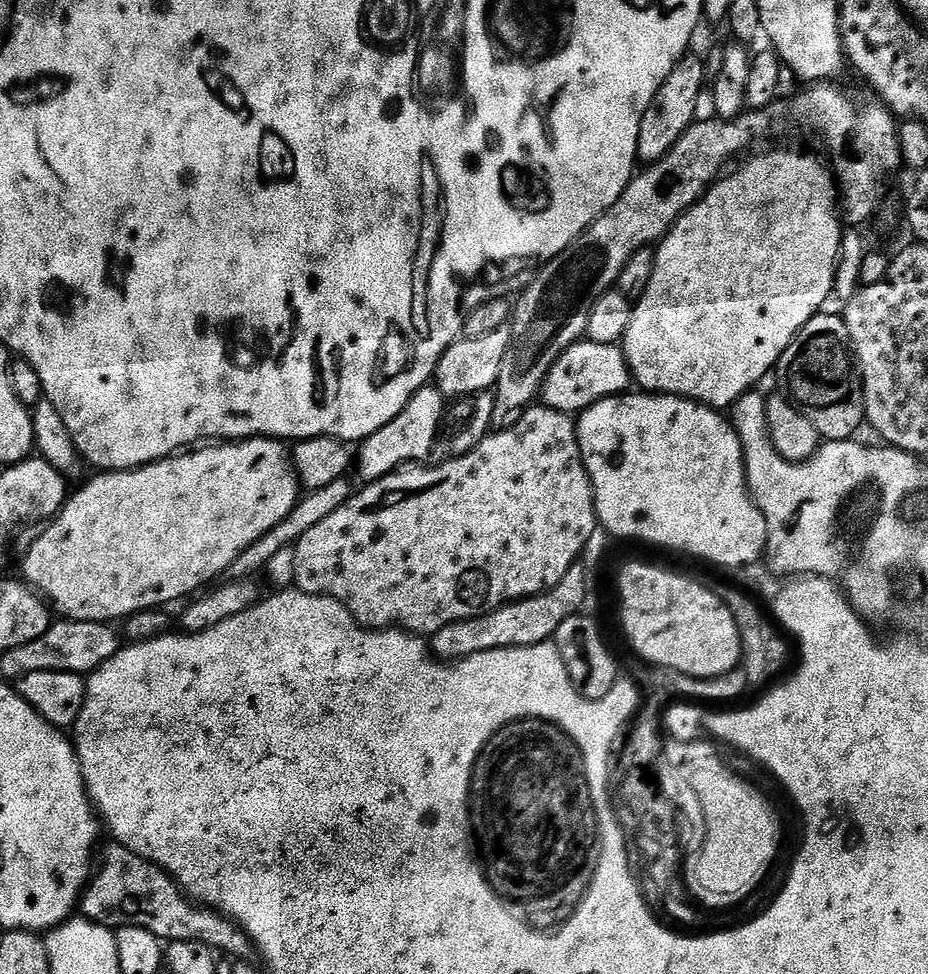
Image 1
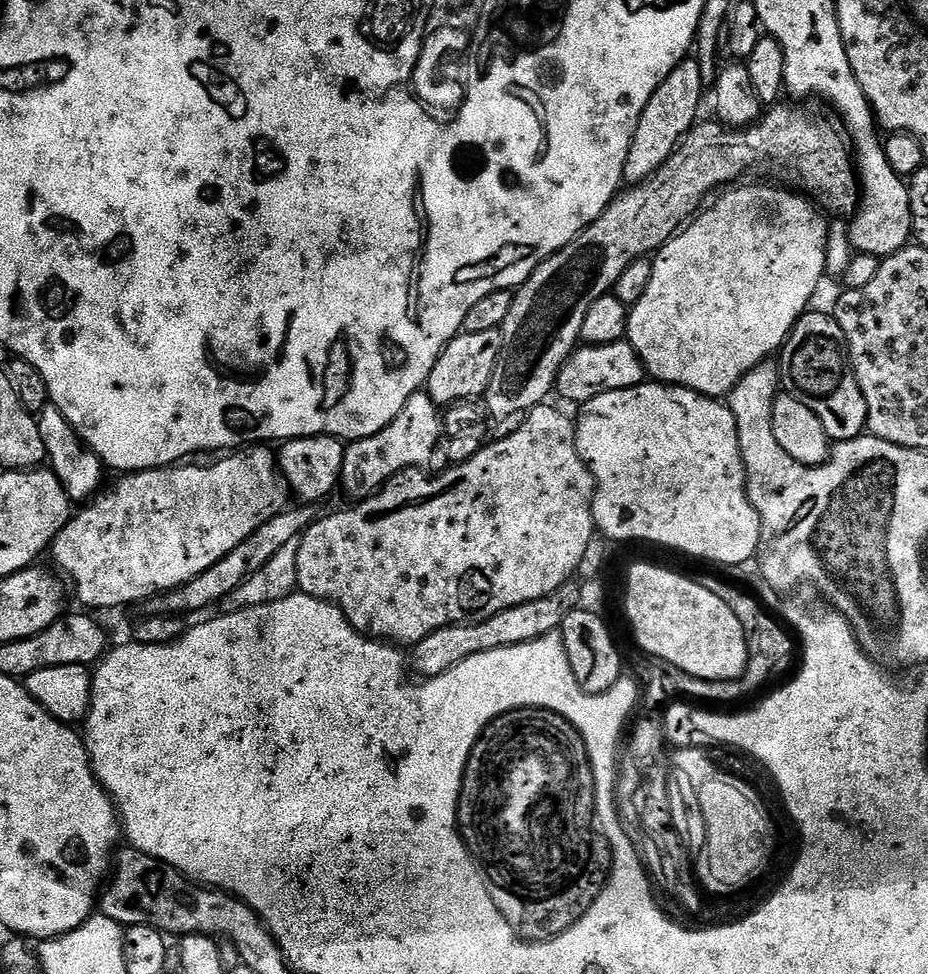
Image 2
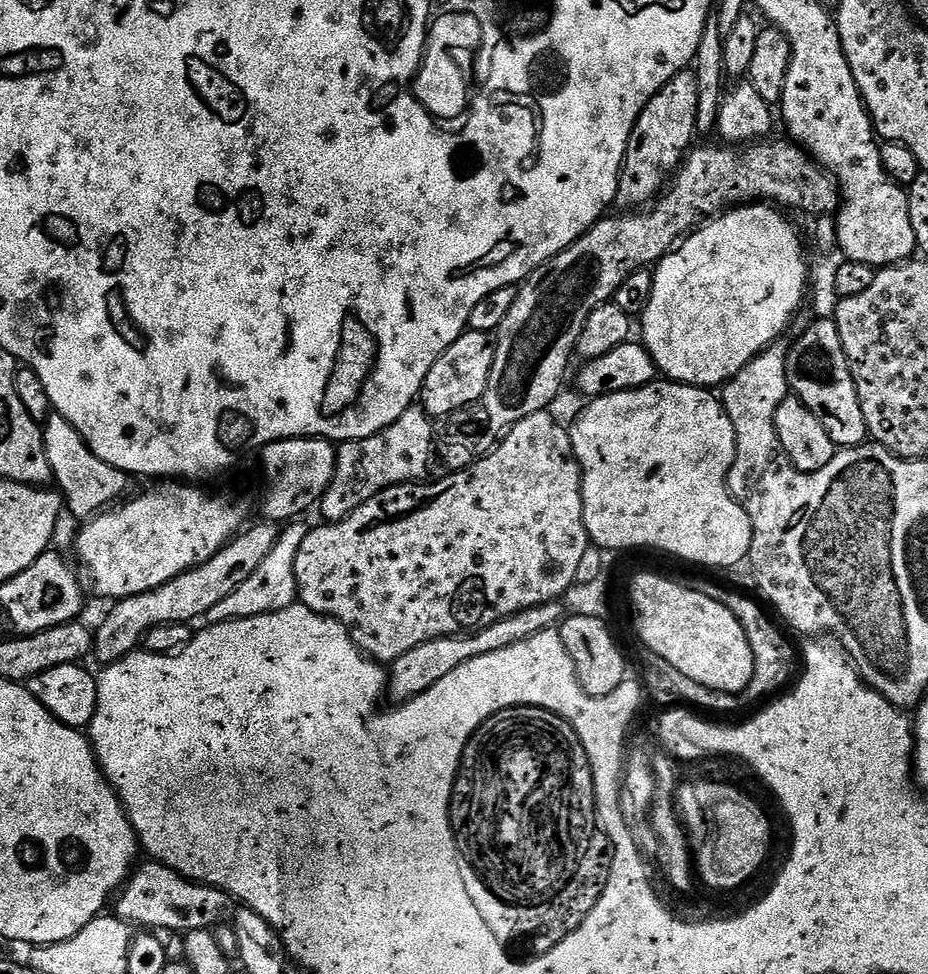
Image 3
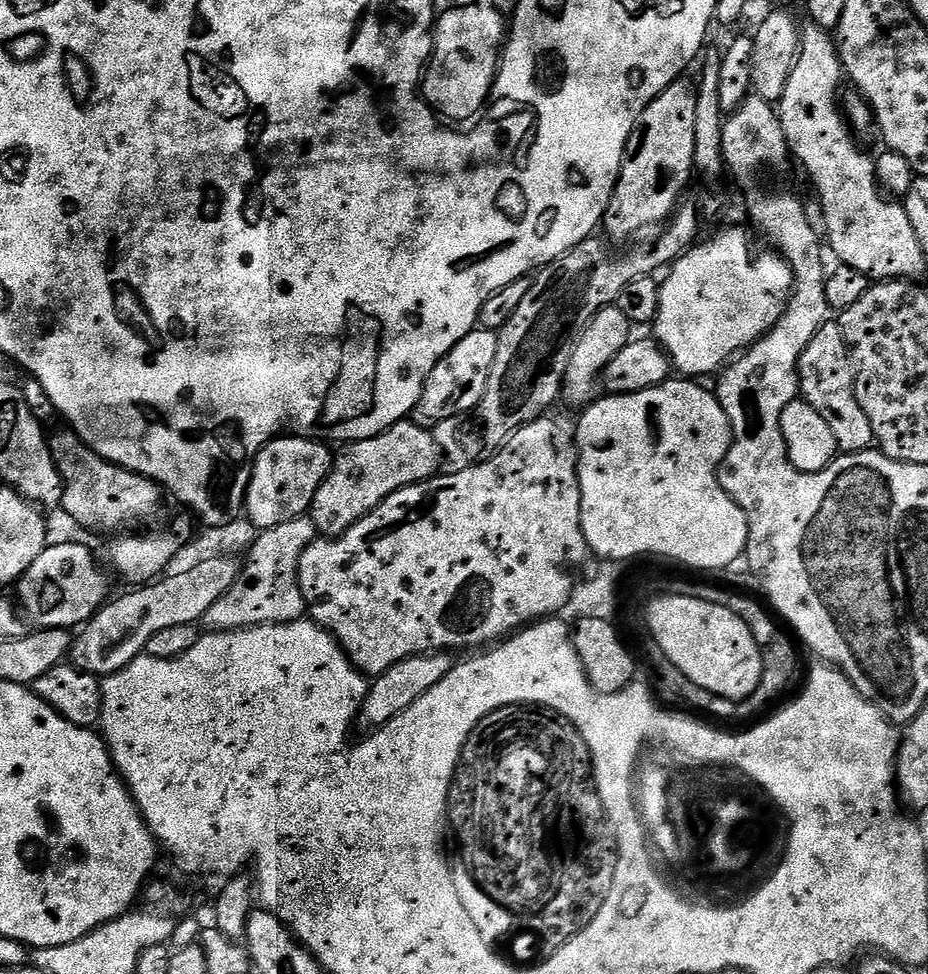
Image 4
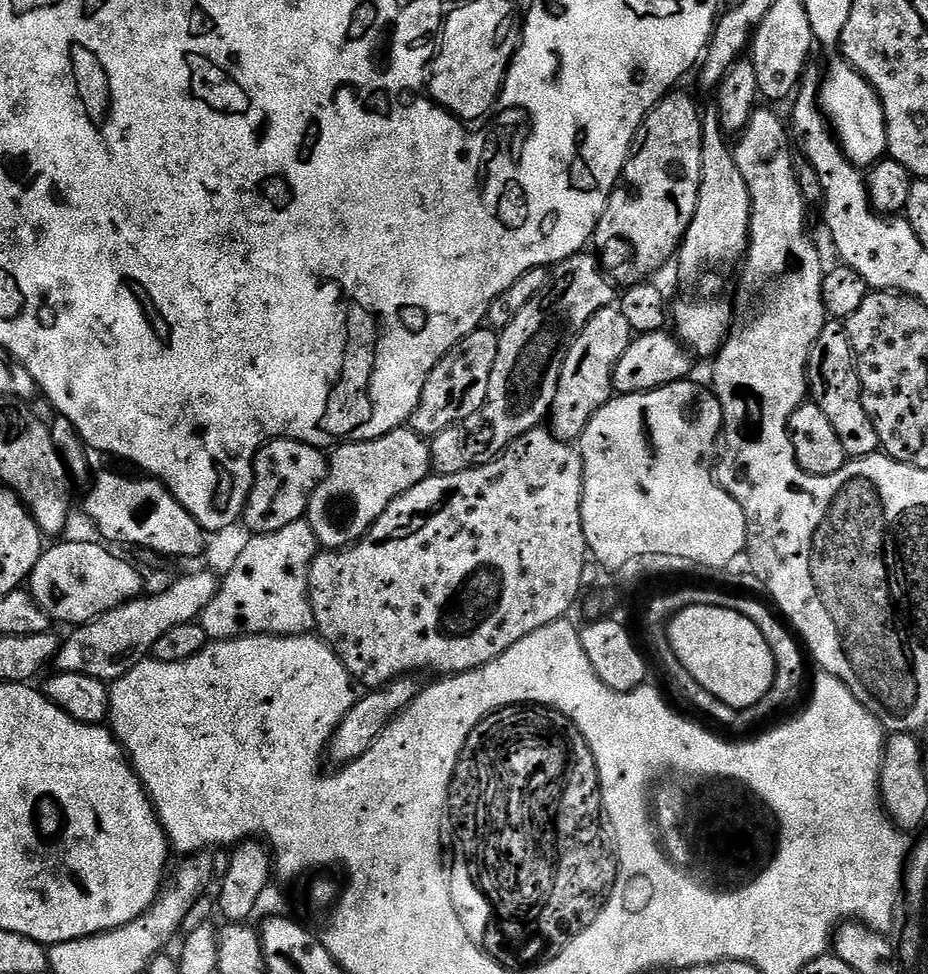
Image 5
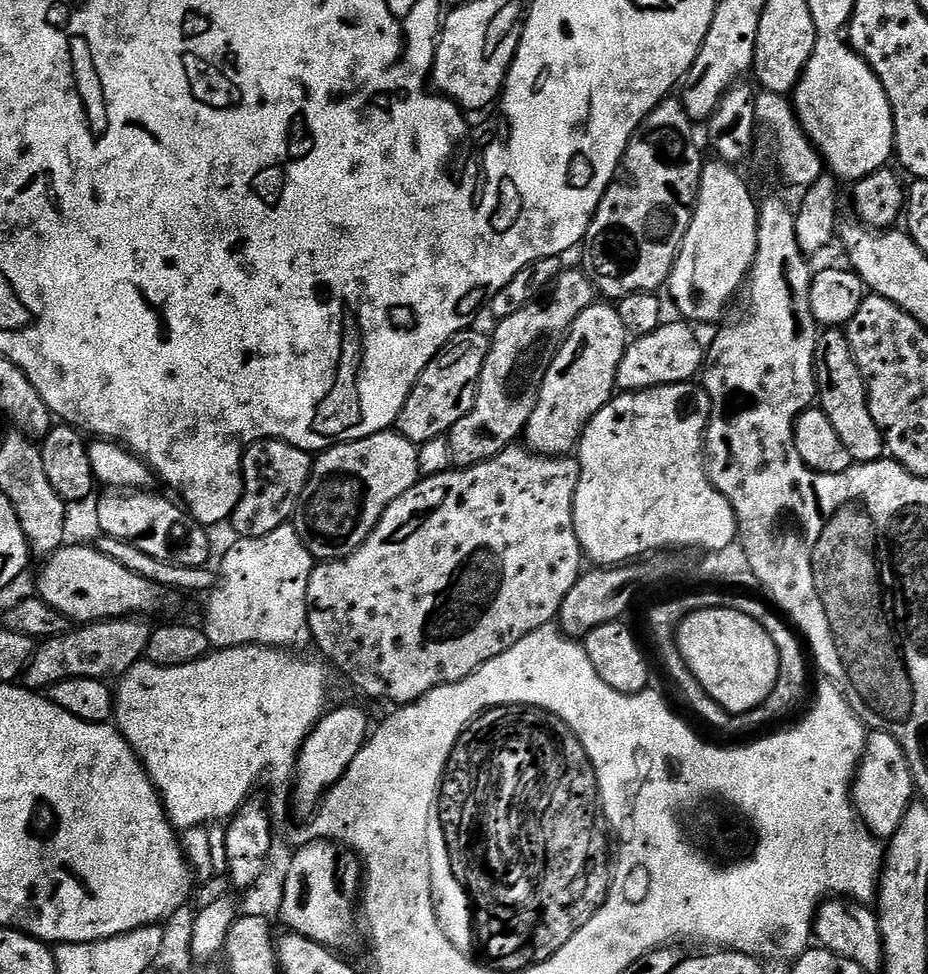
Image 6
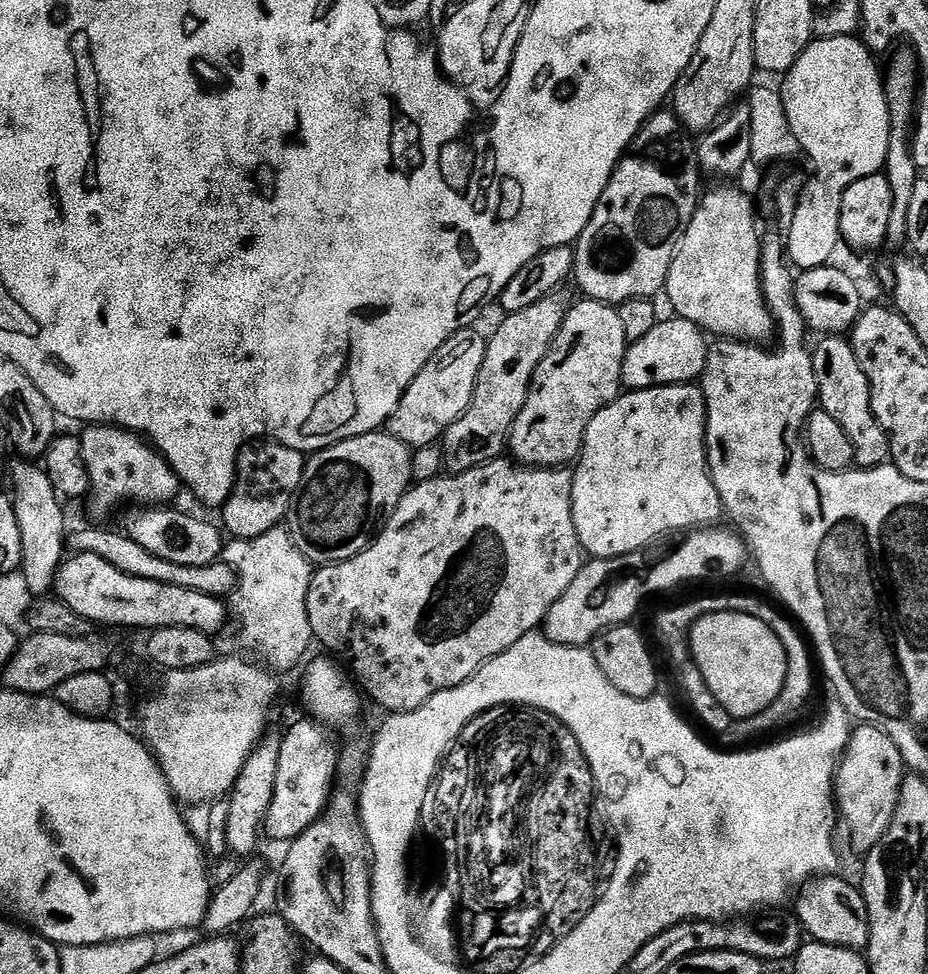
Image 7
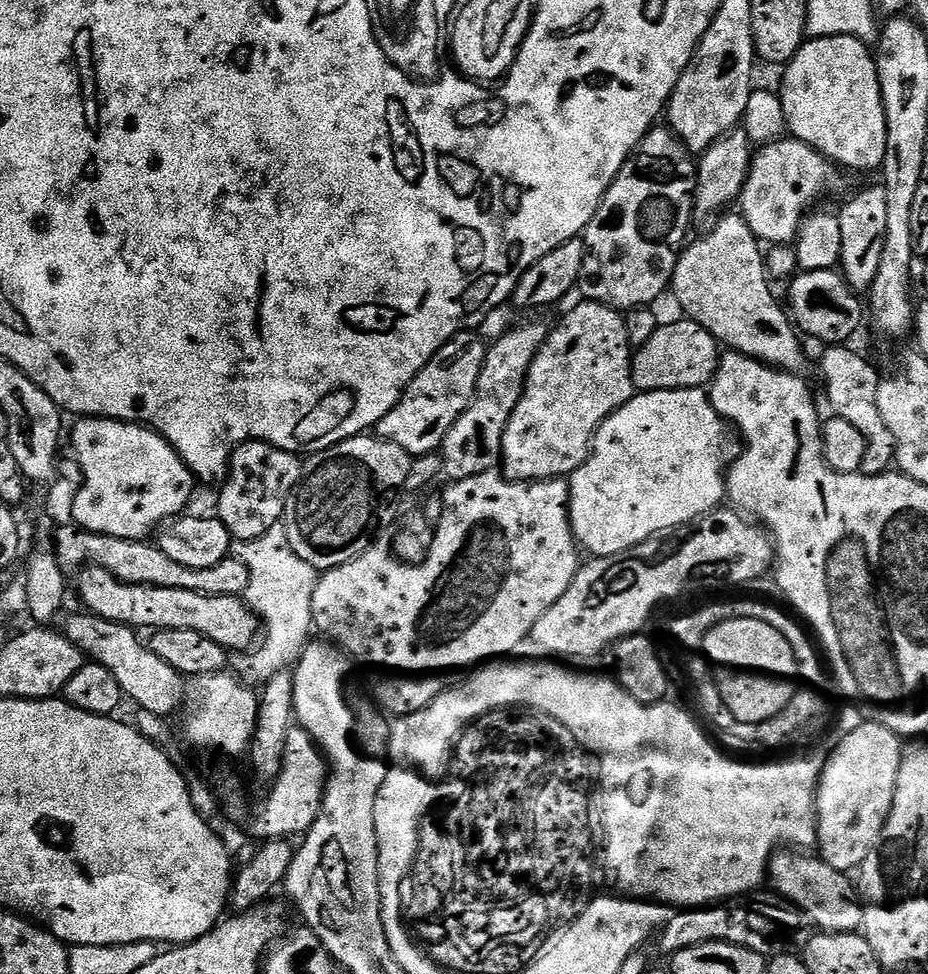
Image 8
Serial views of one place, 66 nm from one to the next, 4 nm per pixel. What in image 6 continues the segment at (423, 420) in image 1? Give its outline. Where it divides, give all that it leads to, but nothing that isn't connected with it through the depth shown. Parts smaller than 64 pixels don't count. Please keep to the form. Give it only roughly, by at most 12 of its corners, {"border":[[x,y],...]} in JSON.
{"border":[[395,430],[315,457],[298,529],[343,560],[421,479]]}

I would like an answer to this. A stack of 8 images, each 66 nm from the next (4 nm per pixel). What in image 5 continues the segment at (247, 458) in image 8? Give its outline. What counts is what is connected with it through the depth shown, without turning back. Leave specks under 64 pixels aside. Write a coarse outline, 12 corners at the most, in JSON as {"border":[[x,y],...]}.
{"border":[[270,440],[252,462],[242,524],[266,535],[305,519],[329,457]]}

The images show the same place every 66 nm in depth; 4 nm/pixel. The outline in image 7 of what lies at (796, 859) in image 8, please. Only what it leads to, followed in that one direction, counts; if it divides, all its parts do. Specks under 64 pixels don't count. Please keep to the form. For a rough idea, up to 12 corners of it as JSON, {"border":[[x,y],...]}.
{"border":[[832,876],[799,889],[815,943],[864,950],[864,893]]}

